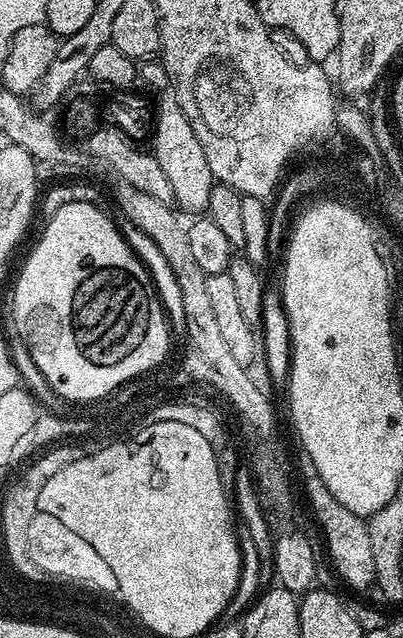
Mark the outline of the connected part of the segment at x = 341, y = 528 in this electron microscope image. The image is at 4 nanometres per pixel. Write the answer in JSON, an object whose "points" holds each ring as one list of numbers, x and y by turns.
{"points":[[301,457,297,467,305,478,305,495,309,498,309,507,315,518,319,519,322,531,325,533,325,547,329,550,329,559,337,570,337,575,353,591,358,591,362,600,372,604,380,602,380,591,377,587,378,574,375,568,374,554,371,548,369,520,364,515,351,513,323,485,315,465,307,457]]}

